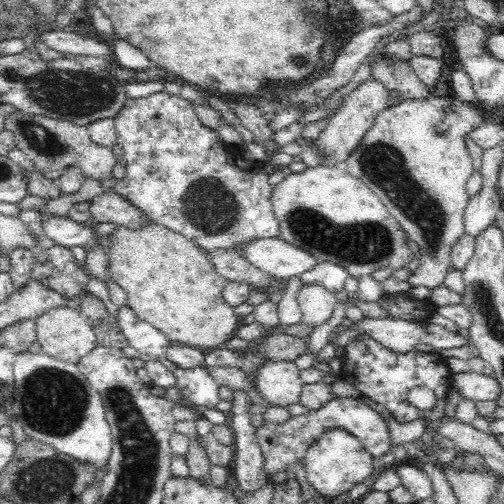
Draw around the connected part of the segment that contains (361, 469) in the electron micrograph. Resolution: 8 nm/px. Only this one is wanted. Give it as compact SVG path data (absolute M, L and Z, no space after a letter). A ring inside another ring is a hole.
M328 428L308 450L303 459L303 466L307 472L306 478L315 494L326 500L336 499L344 492L354 488L356 484L375 476L375 460L364 448L364 445L353 435L339 428Z

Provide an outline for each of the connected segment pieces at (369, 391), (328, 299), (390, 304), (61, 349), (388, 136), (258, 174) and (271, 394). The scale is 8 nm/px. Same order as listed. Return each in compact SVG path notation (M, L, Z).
M362 336L350 341L341 356L341 371L339 378L350 382L362 397L374 406L380 407L384 412L390 412L398 422L410 422L417 419L422 413L416 406L408 401L408 392L416 386L431 388L436 398L444 397L444 404L453 395L448 395L450 386L450 369L445 359L439 353L426 353L418 350L395 354L388 351L372 337Z
M303 284L297 294L297 301L302 309L300 323L312 327L312 330L332 316L334 306L339 302L336 293L327 291L320 284Z
M394 292L387 295L383 293L377 302L393 319L404 319L407 321L414 319L416 322L419 322L420 319L425 321L432 314L438 312L438 306L432 302L432 299L414 299L408 293Z
M52 308L35 321L42 352L64 362L77 363L98 345L97 333L79 309Z
M452 93L447 97L428 95L423 99L402 99L397 105L389 106L378 113L378 117L374 121L374 124L372 124L372 128L368 130L363 140L360 140L358 148L346 158L344 164L348 174L362 180L364 184L379 197L379 200L385 205L387 211L407 232L408 237L418 244L421 252L421 256L418 258L418 260L420 260L420 266L418 266L417 270L413 273L416 278L408 278L408 280L406 280L410 286L426 286L426 288L432 290L433 288L438 288L446 281L446 276L452 267L451 257L449 255L450 250L453 244L465 233L464 211L466 211L466 206L468 206L468 202L470 202L470 197L466 191L466 184L470 175L474 173L474 168L471 156L467 150L466 138L472 130L475 130L480 124L483 124L485 119L486 117L483 114L483 110L479 108L477 103L460 100L460 98L455 97Z
M166 91L153 93L144 98L128 99L126 104L120 109L118 115L114 118L116 128L116 144L122 147L124 156L121 162L126 167L126 176L122 180L117 181L112 192L116 192L122 196L126 202L132 204L134 208L142 211L144 218L148 218L149 222L156 223L162 227L169 228L174 232L183 234L188 240L196 242L205 253L210 254L214 250L233 250L241 255L240 247L243 247L247 242L259 238L279 238L279 224L274 216L270 196L274 192L272 184L268 182L269 173L265 172L264 164L243 160L244 152L240 147L228 145L217 145L217 139L220 138L217 130L212 130L204 126L204 124L196 116L192 101L183 99L176 95L170 95Z
M266 361L255 376L256 387L270 406L287 408L300 402L303 387L298 372L300 368L294 361Z

